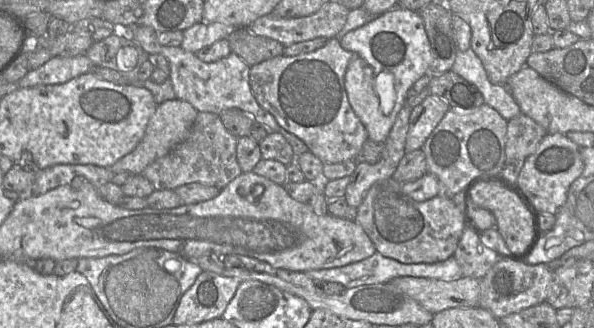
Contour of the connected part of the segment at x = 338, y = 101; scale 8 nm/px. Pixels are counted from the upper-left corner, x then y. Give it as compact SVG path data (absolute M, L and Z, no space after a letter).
M333 37L313 52L296 56L281 55L251 66L251 91L260 106L270 112L281 127L304 141L324 163L354 159L368 140L367 129L351 107L345 88L347 67L357 57L354 52L343 49L339 40Z

